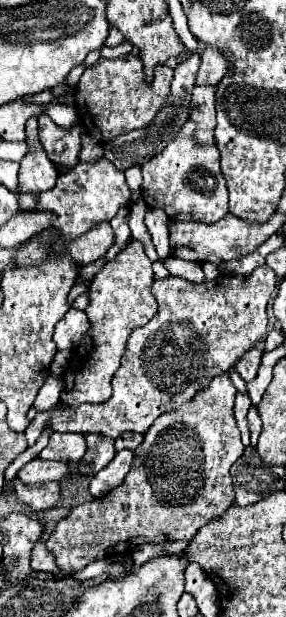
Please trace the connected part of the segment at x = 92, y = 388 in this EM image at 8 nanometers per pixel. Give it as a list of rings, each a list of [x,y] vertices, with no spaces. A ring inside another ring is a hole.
[[[134,241],[128,249],[108,261],[104,269],[94,277],[88,289],[88,307],[84,313],[90,321],[90,331],[78,343],[78,349],[72,351],[72,361],[62,375],[60,401],[68,405],[82,403],[102,403],[112,395],[112,375],[120,367],[122,353],[126,349],[126,339],[132,329],[144,327],[156,313],[154,295],[150,291],[154,283],[152,263],[144,253],[140,241]],[[116,305],[116,307],[114,307]]]

